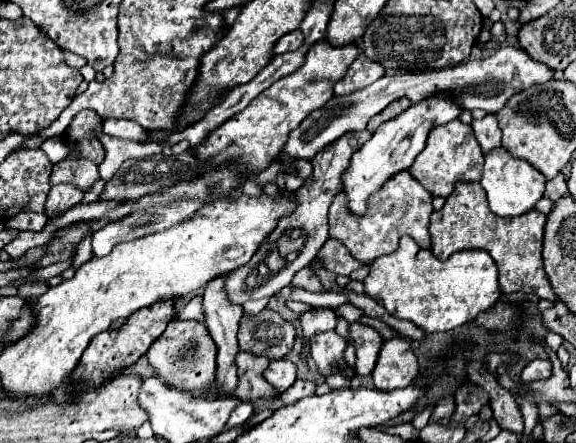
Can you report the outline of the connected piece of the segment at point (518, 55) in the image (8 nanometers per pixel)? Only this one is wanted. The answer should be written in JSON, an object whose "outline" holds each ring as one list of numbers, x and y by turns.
{"outline":[[500,47,500,49,496,49,496,53,492,53,484,59,468,61,468,63,448,67,442,71,438,69,438,71,430,71,430,73,404,73,404,75,392,75,392,77,384,75,360,91,354,91,344,97,332,97,324,107,312,111,310,117,306,117,290,133,288,143,284,145,284,149,280,153,294,157,294,159,312,161,318,151,322,151,326,145,340,139,344,133,362,131,370,117,380,113,388,103,392,103,394,99,398,99,402,95,406,95,412,103,416,103,430,93,450,93,452,97,456,97,456,101,458,101,458,105,462,105,462,109,472,111,478,107,488,113,496,113,496,111,500,111,500,107,504,107,508,97,528,89,530,85,546,83,548,79,552,79,552,75,554,75,552,69,548,69,544,63,534,61,532,57,528,57,526,51,516,49,516,47]]}

